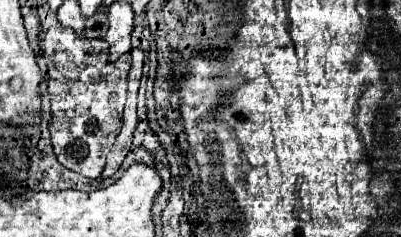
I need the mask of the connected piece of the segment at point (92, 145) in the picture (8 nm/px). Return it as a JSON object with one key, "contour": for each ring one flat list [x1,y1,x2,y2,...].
{"contour":[[53,25,41,41,47,59,47,93,51,99,49,135,59,163,87,179,97,179,121,129,131,55,109,61,109,43,77,37,73,29]]}

